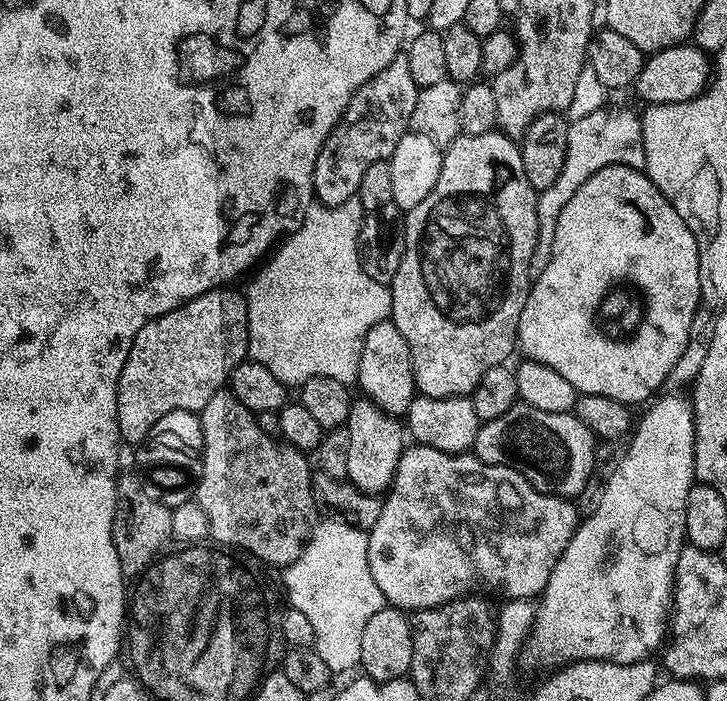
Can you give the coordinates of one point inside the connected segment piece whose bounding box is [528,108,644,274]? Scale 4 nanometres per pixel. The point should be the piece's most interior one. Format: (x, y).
(599, 139)

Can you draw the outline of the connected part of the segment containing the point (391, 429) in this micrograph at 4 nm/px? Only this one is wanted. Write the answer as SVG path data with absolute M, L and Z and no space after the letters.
M353 399L346 425L350 434L347 483L369 494L384 494L391 488L392 479L398 470L398 458L402 458L406 447L406 432L397 417L387 416L372 400L367 399L364 404L360 400Z

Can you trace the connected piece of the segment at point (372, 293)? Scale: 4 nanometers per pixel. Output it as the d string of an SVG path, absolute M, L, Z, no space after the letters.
M356 198L333 208L313 203L304 215L302 226L267 257L268 265L246 287L248 356L266 366L278 382L299 386L310 378L325 376L349 386L357 383L358 362L362 358L362 342L366 342L366 334L392 314L389 285L370 278L366 264L360 261L360 227L364 224L365 215L363 206Z

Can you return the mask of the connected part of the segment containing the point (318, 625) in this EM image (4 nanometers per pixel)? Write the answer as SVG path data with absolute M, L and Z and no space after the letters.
M339 518L321 519L312 529L308 543L300 552L300 557L283 569L284 588L288 591L288 604L302 610L306 618L314 625L316 653L326 662L328 669L340 674L347 668L356 668L362 654L362 630L378 610L386 606L382 590L378 590L378 582L374 582L374 574L370 574L368 561L368 532L363 528L355 528Z

